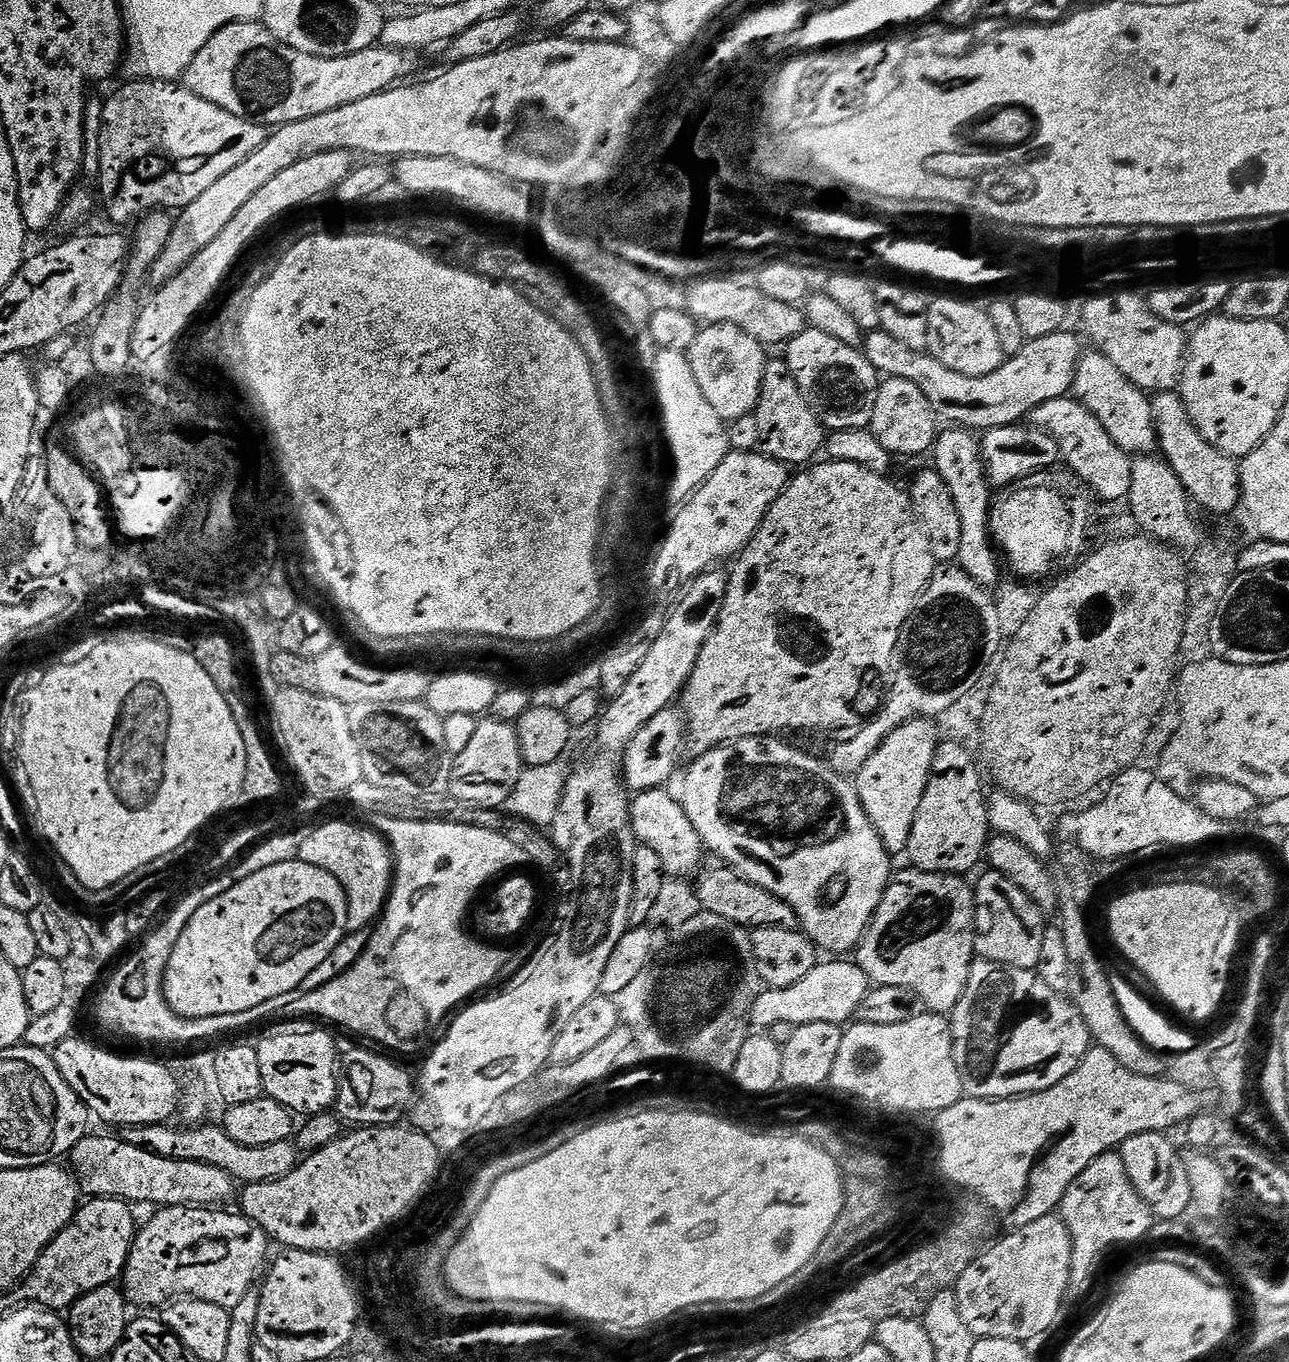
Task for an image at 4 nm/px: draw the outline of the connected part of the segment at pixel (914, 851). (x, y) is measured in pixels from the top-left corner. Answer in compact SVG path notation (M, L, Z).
M955 742L941 743L936 750L936 757L932 763L932 773L928 779L926 790L922 794L922 806L918 806L918 814L914 814L914 826L910 830L906 857L908 864L920 872L945 872L951 876L968 874L976 863L983 861L990 839L988 822L988 800L986 791L980 785L981 769L974 757L963 744Z

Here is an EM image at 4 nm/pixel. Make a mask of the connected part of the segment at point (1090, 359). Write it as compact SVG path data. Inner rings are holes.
M1095 350L1089 352L1089 356L1087 353L1076 368L1075 399L1084 404L1086 410L1090 410L1090 414L1098 418L1098 422L1102 422L1106 434L1110 434L1110 438L1114 438L1116 445L1124 452L1151 453L1158 444L1151 399L1144 389L1131 384L1122 374L1122 370L1118 370L1118 366L1110 362L1110 358Z

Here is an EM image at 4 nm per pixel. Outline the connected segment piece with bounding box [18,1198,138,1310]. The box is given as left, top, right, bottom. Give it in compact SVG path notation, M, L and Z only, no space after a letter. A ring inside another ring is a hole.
M92 1198L81 1203L72 1223L52 1239L30 1275L19 1285L18 1292L28 1299L25 1301L29 1305L68 1310L90 1290L119 1281L138 1231L132 1211L133 1205L127 1200Z

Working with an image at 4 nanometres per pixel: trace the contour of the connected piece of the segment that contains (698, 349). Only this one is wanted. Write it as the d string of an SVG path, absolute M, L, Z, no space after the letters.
M709 323L703 330L697 331L686 355L703 398L722 421L731 422L755 411L768 361L764 352L765 345L744 333L734 323Z

